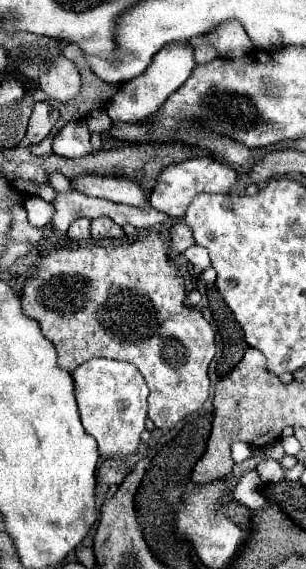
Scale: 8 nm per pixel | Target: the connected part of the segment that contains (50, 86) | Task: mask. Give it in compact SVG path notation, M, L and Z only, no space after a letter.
M59 53L53 57L53 63L47 69L47 73L39 77L39 85L51 99L65 103L79 93L79 87L81 87L79 71L75 63L71 63Z

